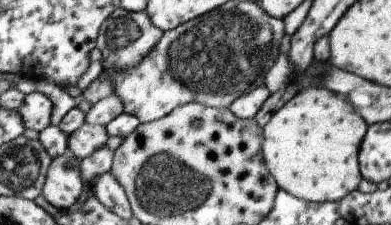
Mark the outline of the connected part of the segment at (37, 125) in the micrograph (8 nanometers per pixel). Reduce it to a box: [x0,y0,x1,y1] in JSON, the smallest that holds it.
[17,92,51,133]

